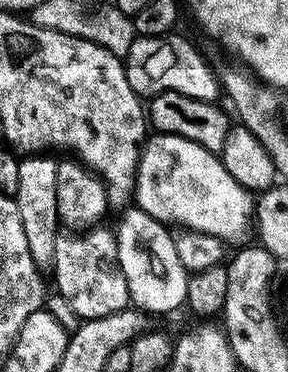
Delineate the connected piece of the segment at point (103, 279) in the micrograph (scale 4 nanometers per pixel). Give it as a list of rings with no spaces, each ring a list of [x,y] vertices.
[[[104,228],[68,231],[57,236],[54,243],[54,259],[50,269],[56,272],[55,292],[66,299],[66,303],[70,303],[70,307],[74,307],[76,314],[84,321],[114,315],[130,305],[126,275],[122,275],[122,263],[118,259],[115,232]]]

